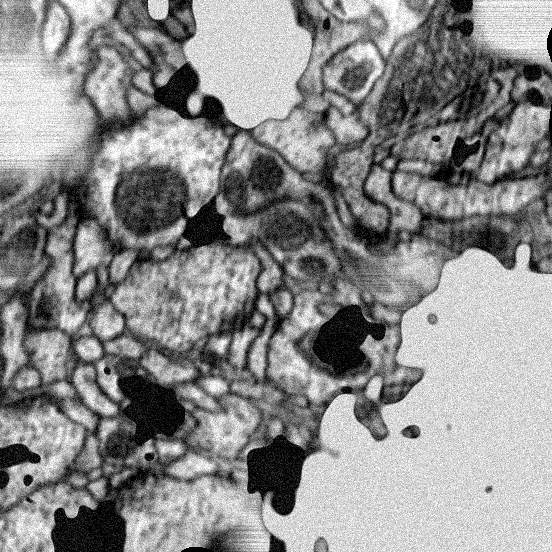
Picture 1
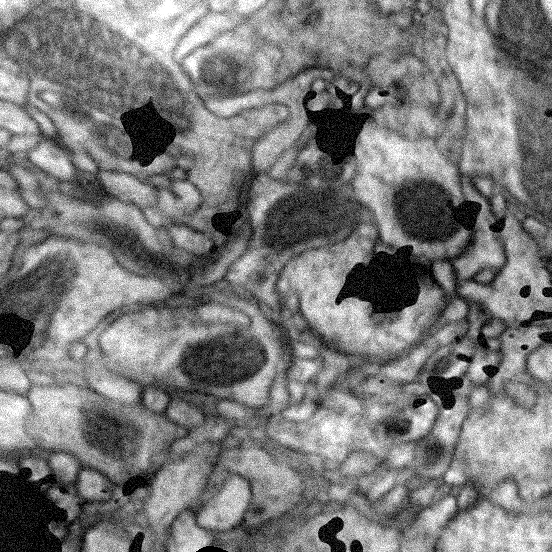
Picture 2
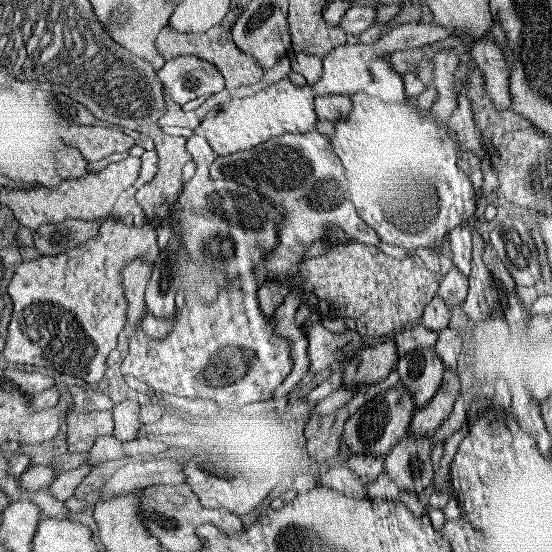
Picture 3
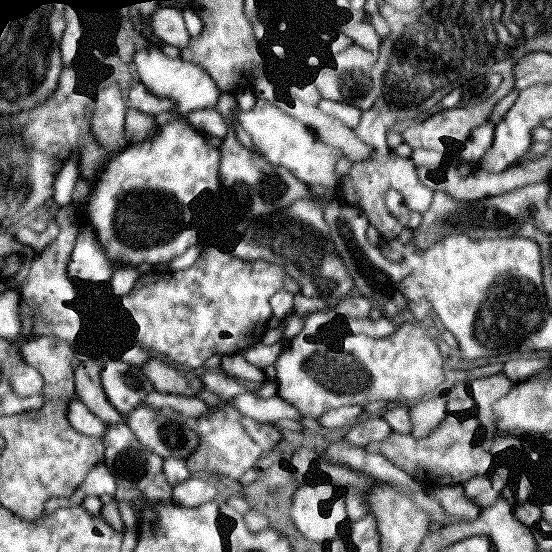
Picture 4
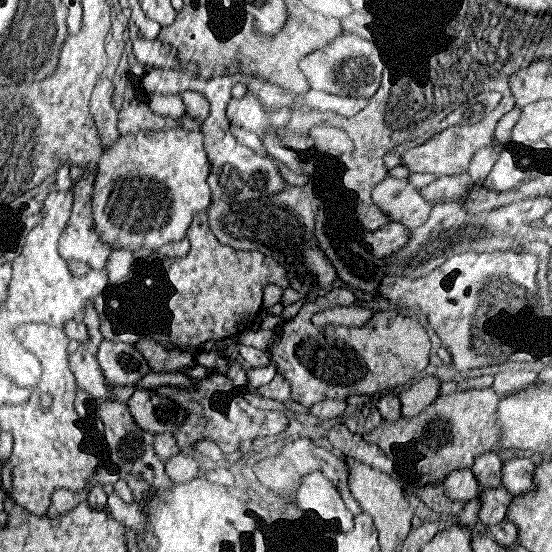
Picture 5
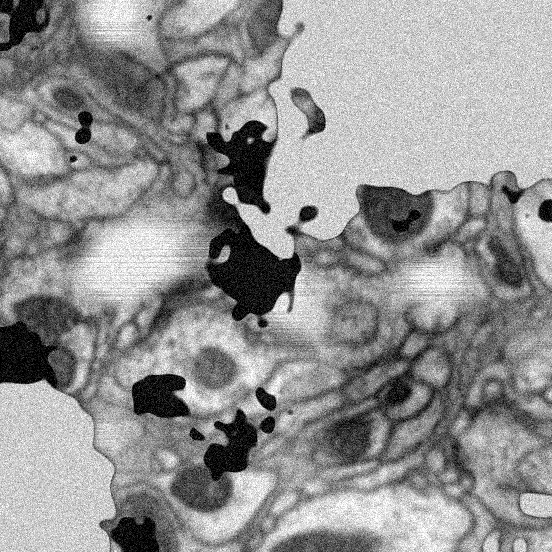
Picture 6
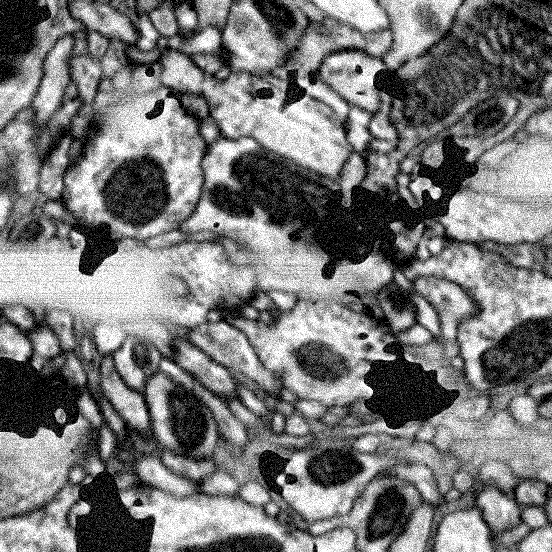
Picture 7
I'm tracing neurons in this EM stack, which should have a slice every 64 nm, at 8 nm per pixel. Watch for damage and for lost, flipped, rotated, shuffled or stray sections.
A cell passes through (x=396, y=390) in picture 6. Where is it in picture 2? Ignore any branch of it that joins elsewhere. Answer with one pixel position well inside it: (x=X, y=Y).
(x=450, y=362)

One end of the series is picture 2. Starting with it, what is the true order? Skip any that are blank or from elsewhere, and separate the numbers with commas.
2, 5, 4, 1, 3, 7, 6

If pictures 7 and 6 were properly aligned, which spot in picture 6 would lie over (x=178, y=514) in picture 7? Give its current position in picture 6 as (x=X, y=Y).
(x=366, y=506)

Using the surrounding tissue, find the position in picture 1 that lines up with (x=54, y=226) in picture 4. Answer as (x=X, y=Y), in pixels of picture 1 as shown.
(x=57, y=206)

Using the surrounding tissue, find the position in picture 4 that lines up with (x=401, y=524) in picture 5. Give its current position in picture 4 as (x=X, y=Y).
(x=405, y=530)

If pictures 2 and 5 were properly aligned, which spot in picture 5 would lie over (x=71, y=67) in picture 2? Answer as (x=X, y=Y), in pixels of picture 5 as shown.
(x=464, y=65)

